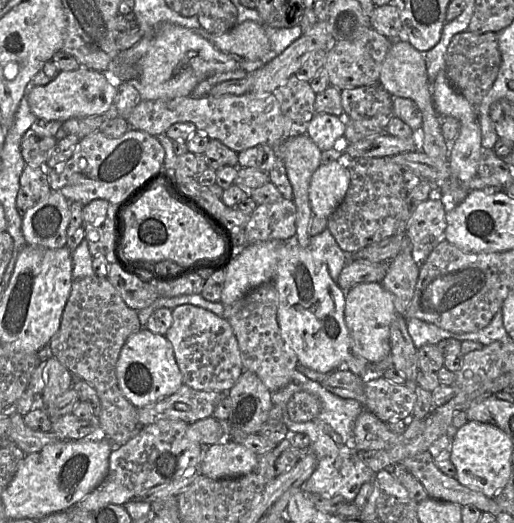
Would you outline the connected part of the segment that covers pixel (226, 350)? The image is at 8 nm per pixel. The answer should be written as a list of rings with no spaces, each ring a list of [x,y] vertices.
[[[192,304],[175,307],[172,317],[172,325],[165,336],[173,346],[183,384],[196,390],[228,392],[243,372],[238,342],[229,322]]]

